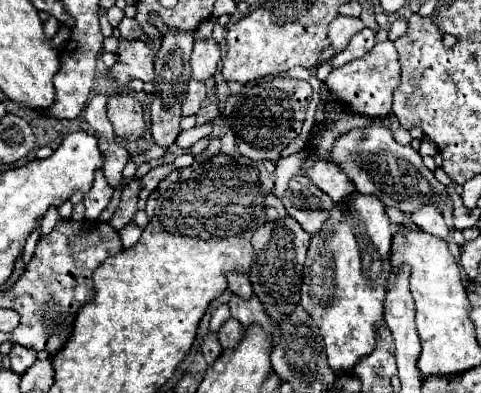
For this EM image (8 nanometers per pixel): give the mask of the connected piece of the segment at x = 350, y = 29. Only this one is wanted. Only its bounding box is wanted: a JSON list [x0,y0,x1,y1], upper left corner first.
[328,16,364,54]

